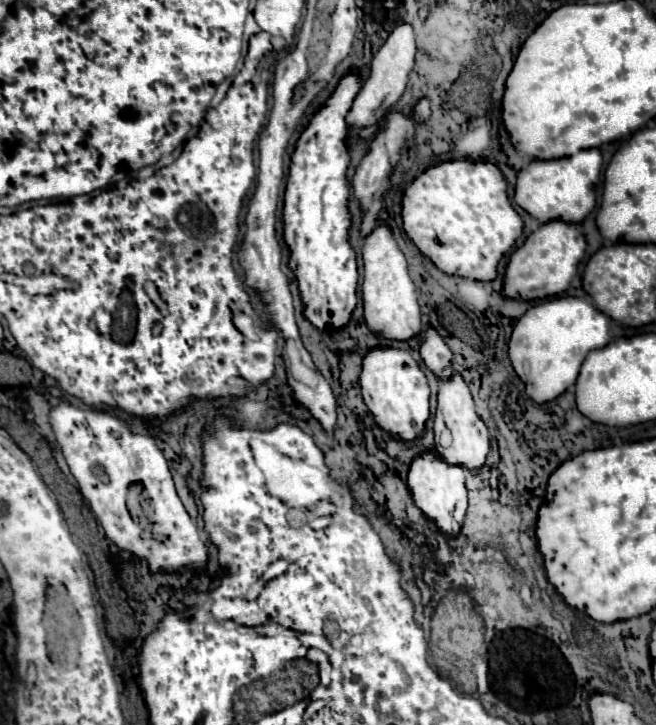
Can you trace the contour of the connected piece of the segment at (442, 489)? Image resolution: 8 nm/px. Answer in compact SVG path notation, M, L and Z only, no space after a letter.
M427 451L421 457L415 457L409 469L409 493L413 503L423 513L425 519L433 521L437 531L447 537L457 537L467 511L467 491L465 491L465 469L463 467L449 467L437 451Z

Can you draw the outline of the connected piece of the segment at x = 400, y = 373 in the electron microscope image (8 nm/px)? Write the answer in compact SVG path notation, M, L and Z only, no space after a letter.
M373 349L363 359L363 373L361 373L361 395L365 405L369 407L375 423L395 441L417 441L421 435L425 435L425 423L429 419L429 385L425 373L419 369L419 365L413 361L411 353L403 349Z

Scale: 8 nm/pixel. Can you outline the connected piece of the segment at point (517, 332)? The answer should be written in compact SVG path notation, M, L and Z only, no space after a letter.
M577 297L545 299L533 305L513 327L509 339L509 361L517 377L525 383L525 395L543 405L573 389L579 367L589 351L609 343L609 317Z

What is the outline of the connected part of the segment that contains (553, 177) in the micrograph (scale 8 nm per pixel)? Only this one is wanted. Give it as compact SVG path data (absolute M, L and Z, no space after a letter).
M585 149L577 155L551 161L531 161L527 169L517 173L515 203L541 225L549 221L581 223L595 207L595 183L601 173L599 149Z

